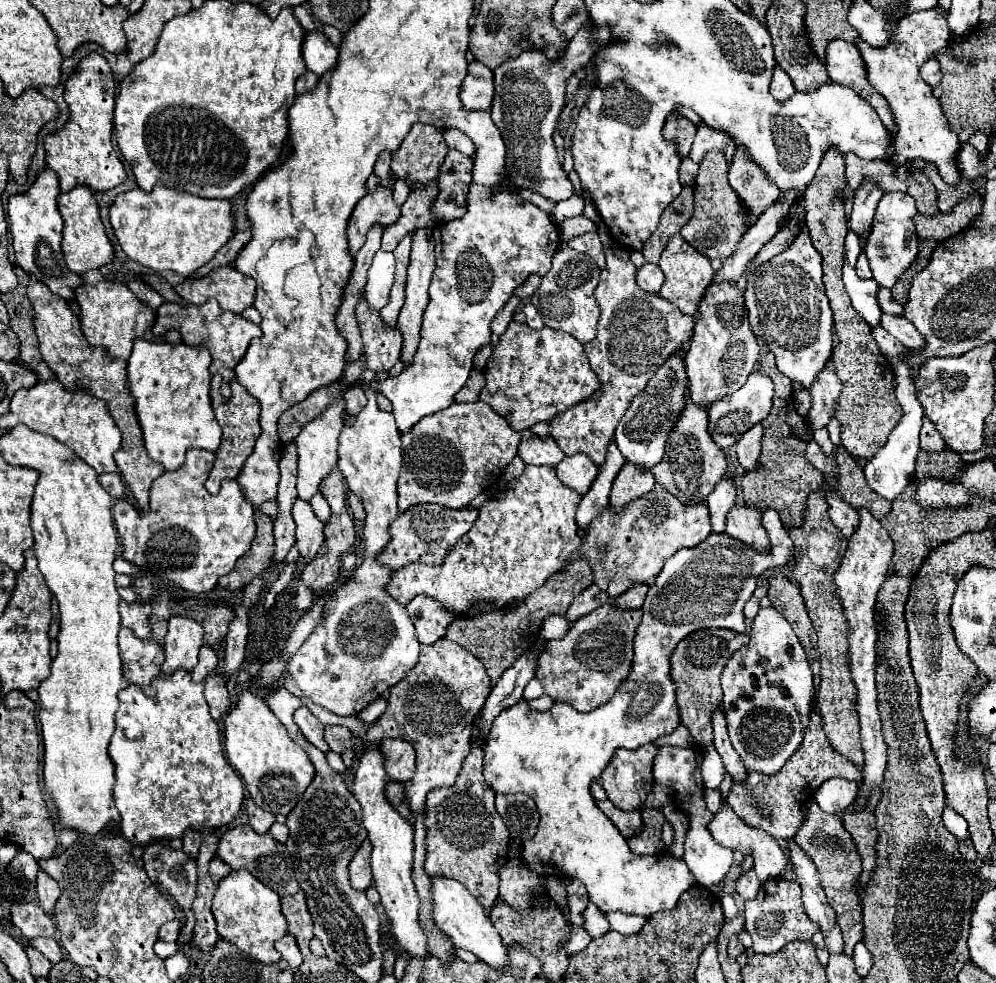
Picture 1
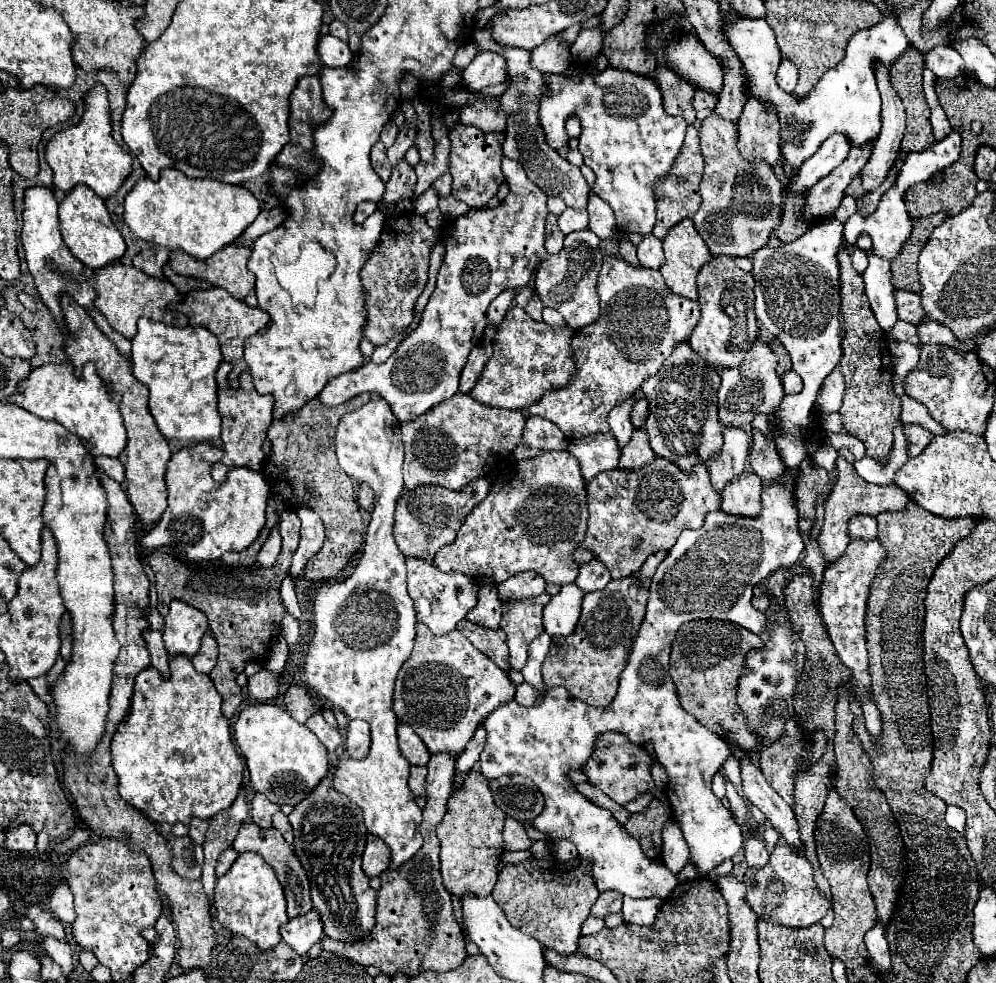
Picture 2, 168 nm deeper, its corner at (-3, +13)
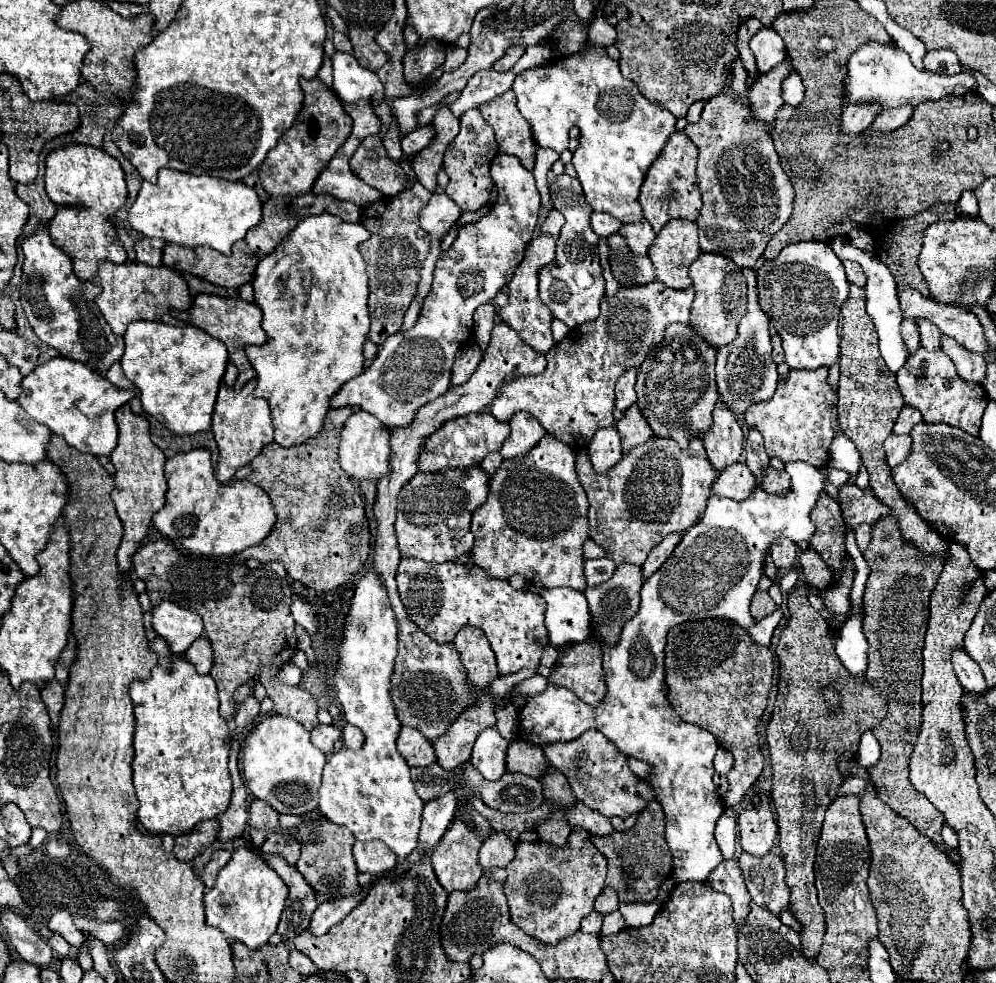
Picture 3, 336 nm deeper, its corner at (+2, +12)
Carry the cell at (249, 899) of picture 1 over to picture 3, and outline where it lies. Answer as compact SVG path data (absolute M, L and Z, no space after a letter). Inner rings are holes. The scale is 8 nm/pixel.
M245 845L233 853L229 863L219 871L215 887L205 891L203 897L207 923L219 927L229 939L249 945L249 949L259 949L277 931L285 899L287 885L263 859L259 859Z

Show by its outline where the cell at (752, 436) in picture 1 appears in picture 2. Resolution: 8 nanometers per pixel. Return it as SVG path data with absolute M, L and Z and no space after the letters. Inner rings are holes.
M758 432L754 434L752 446L750 446L750 466L752 470L762 478L762 482L774 482L776 478L782 478L786 472L786 466L782 464L780 456L776 454L772 440L762 440Z

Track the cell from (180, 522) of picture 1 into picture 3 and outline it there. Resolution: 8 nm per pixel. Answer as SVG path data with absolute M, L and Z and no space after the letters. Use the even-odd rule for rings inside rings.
M193 449L187 453L179 453L173 459L167 459L165 463L165 477L167 477L167 503L161 511L153 515L153 527L165 535L173 545L185 547L187 551L195 555L233 555L237 551L249 549L253 545L259 545L275 525L275 511L269 503L267 493L243 479L233 481L229 485L217 483L215 470L211 465L211 453L207 449Z

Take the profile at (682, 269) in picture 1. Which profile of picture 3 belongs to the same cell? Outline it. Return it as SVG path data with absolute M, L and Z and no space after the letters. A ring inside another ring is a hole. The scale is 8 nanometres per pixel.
M679 219L669 221L649 247L655 277L673 289L691 287L687 269L699 255L701 249L697 243L697 225Z

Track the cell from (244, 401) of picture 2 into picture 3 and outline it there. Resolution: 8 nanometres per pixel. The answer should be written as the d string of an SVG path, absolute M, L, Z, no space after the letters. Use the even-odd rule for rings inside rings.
M229 363L227 371L221 379L221 387L219 387L219 395L217 395L217 403L215 403L215 411L213 411L213 427L211 429L215 435L217 447L219 447L219 463L217 463L217 481L219 483L229 483L239 467L251 463L259 455L263 445L273 441L269 403L265 399L257 399L253 395L253 389L257 383L255 379L247 381L241 391L235 391L233 383L235 383L237 375L239 375L237 367Z

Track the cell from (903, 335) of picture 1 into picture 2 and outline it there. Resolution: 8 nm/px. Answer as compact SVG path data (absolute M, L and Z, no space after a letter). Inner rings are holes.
M926 320L926 324L922 324L922 328L918 328L920 340L922 344L940 344L940 346L948 346L952 350L956 350L958 354L966 354L966 352L976 352L978 344L974 340L958 340L950 328L946 328L944 324L938 324L934 320Z

